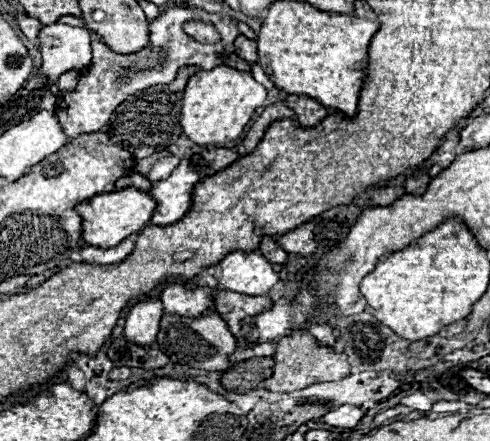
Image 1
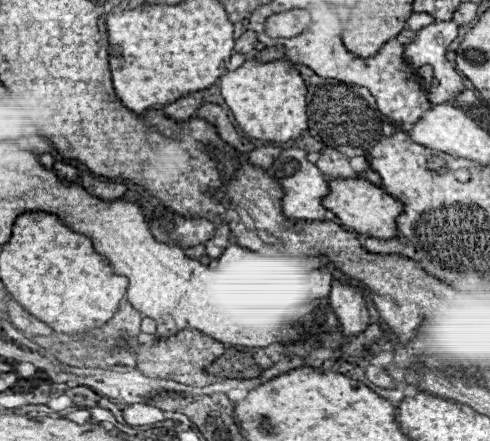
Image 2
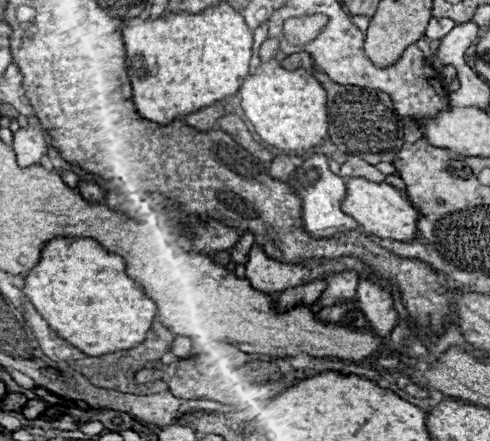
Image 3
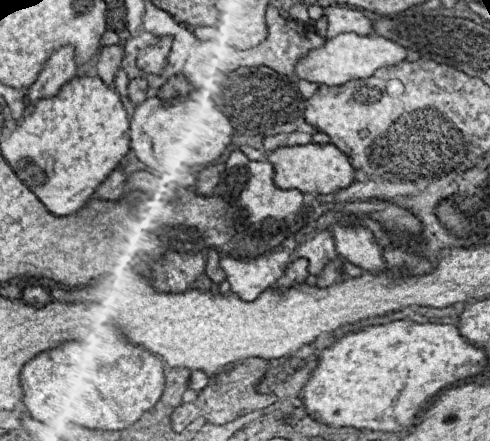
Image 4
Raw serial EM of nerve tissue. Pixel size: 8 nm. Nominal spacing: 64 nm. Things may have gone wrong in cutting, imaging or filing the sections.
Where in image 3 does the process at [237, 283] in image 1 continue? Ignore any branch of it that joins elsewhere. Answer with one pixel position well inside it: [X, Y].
[267, 275]

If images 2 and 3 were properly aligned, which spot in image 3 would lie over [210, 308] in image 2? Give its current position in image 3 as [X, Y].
[236, 319]

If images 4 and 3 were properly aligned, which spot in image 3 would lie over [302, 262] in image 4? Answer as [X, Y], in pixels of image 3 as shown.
[322, 282]

